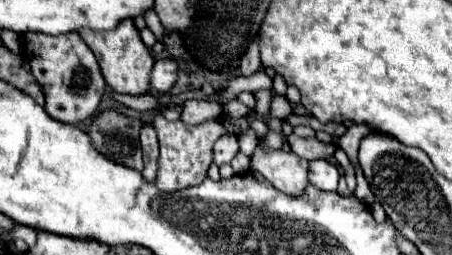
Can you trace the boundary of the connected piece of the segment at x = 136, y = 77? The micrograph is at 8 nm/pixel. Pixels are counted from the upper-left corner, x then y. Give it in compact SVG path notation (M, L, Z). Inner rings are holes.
M123 19L111 31L95 31L95 29L83 27L83 29L79 29L79 33L81 33L83 41L93 49L93 53L101 65L101 73L113 91L131 93L131 95L149 91L149 73L153 67L153 59L151 59L147 47L143 45L139 31L131 19Z

